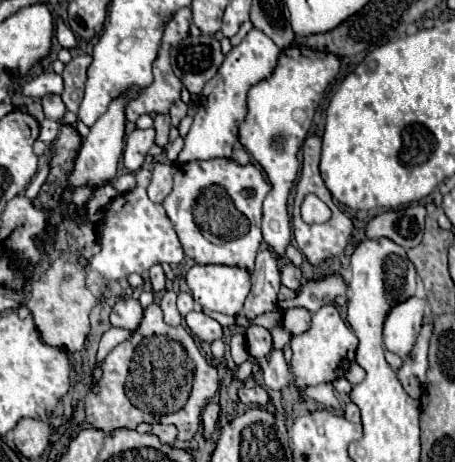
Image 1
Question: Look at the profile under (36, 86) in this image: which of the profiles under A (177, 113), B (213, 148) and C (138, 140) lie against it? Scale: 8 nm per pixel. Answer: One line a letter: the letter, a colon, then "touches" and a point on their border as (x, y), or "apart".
A: apart
B: apart
C: apart

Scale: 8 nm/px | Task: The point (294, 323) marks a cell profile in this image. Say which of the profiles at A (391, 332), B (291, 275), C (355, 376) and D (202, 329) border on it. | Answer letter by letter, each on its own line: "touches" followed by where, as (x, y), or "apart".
A: apart
B: apart
C: apart
D: apart

